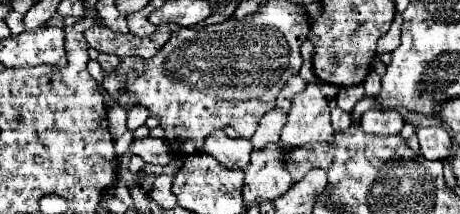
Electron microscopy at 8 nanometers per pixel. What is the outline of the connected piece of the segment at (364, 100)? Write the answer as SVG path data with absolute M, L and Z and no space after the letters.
M363 95L363 97L357 101L357 105L353 107L353 111L351 111L353 123L361 123L361 115L363 115L365 111L369 111L369 109L375 109L375 107L377 107L377 105L375 105L375 99L369 97L369 95Z

